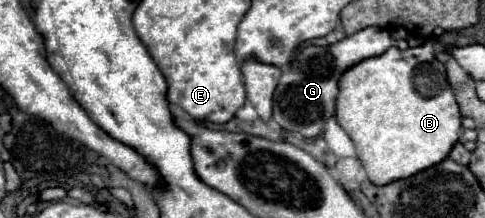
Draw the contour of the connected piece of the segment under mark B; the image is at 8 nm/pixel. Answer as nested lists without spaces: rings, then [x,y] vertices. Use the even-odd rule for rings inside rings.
[[[427,40],[419,48],[389,48],[379,58],[363,60],[349,68],[339,80],[337,112],[339,126],[349,134],[357,148],[357,156],[375,186],[385,186],[403,180],[443,162],[461,138],[461,114],[447,84],[443,64],[435,58],[435,42]]]

